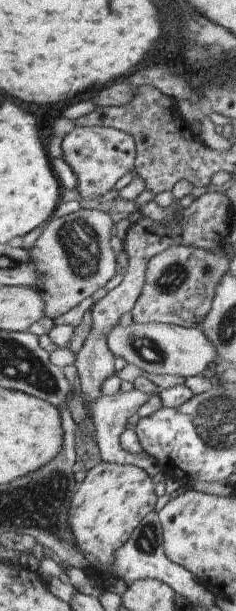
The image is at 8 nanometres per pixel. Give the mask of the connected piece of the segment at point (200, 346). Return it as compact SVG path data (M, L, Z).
M119 324L109 333L107 344L109 350L116 356L123 357L128 363L135 364L148 374L155 374L156 376L181 376L188 379L189 377L197 376L204 372L208 364L215 362L219 354L217 347L206 337L206 334L200 327L190 329L180 327L177 325L168 324L132 324L128 328L120 326Z

